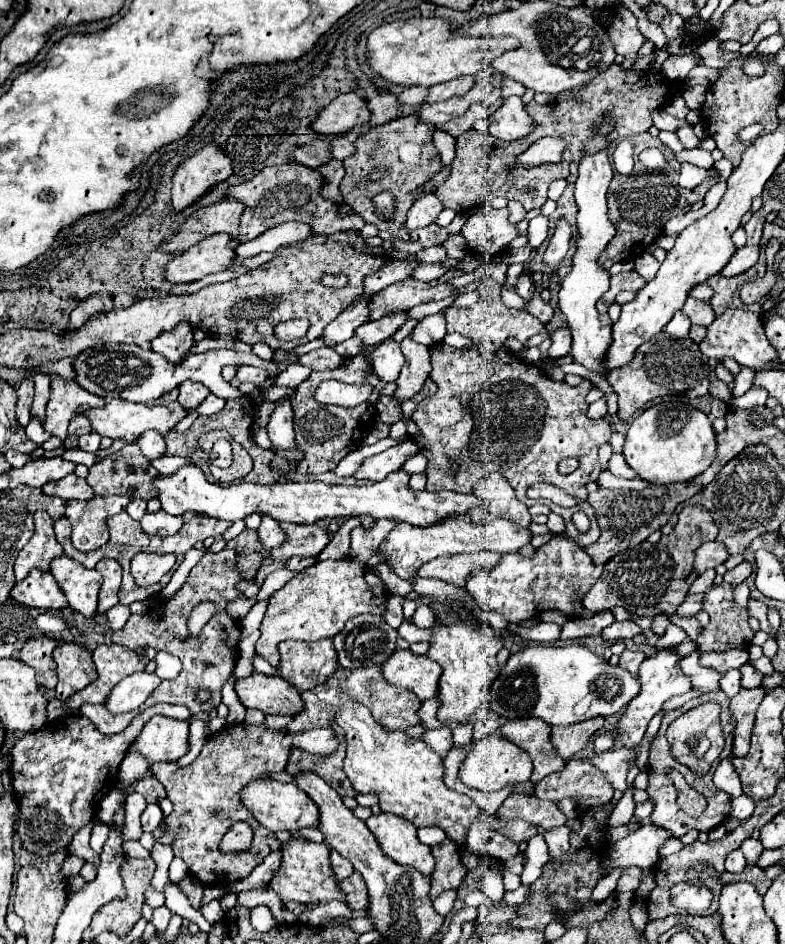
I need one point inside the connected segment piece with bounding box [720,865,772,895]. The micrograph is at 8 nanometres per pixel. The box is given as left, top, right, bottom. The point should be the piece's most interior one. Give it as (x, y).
(754, 874)

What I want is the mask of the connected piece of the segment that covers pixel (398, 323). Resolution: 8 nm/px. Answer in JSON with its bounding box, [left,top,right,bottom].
[356,311,408,345]

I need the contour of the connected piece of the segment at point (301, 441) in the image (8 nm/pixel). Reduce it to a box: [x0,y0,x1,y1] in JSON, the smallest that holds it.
[292,355,384,473]

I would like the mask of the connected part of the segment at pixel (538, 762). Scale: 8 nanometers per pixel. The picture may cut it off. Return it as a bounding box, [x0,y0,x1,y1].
[500,717,566,785]

